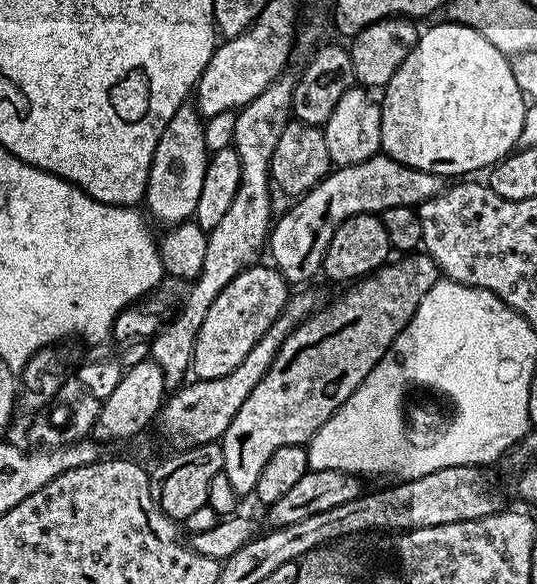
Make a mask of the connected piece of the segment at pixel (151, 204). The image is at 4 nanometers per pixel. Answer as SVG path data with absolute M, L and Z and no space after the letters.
M184 105L173 113L169 125L165 125L165 133L161 133L161 141L157 141L157 149L153 149L153 161L147 178L147 194L145 207L151 210L151 215L163 225L178 225L192 218L197 209L197 200L201 197L201 184L205 181L205 169L209 152L203 136L204 120L194 106Z

